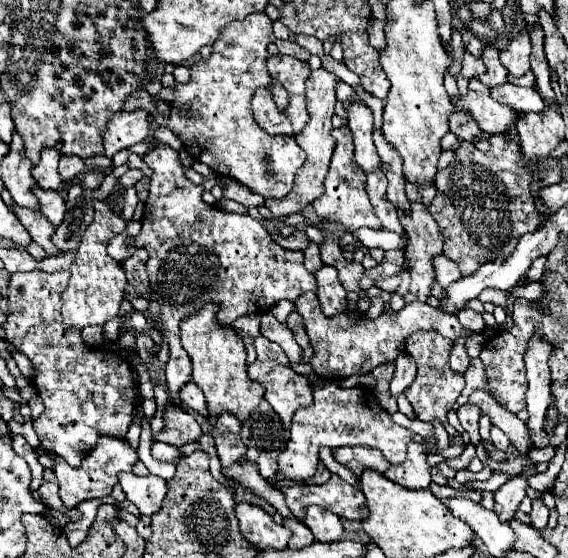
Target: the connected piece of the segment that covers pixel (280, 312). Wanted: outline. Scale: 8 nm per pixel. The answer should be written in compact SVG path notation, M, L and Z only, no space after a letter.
M288 300L279 301L270 310L273 316L281 323L285 323L288 315L294 310L294 303Z

